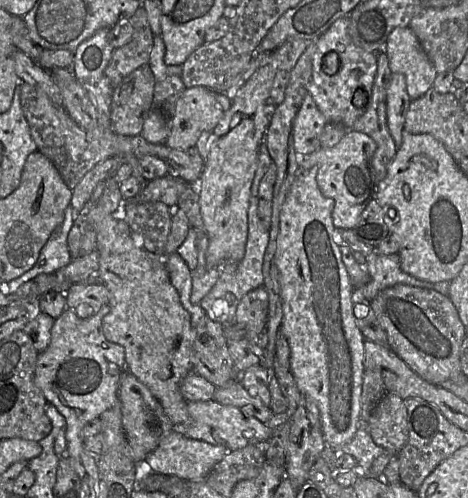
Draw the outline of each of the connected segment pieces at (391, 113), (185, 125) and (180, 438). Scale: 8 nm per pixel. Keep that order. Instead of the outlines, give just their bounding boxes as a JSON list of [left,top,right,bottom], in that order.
[[387,73,410,149],[165,86,231,150],[139,430,229,480]]

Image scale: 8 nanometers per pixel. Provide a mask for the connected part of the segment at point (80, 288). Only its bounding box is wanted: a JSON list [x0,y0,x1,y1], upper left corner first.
[65,282,108,319]

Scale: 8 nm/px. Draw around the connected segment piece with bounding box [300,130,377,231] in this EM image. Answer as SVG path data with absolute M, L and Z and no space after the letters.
M347 130L344 137L331 148L300 157L300 171L317 167L316 181L321 193L334 200L332 221L339 230L352 230L369 202L376 197L377 181L372 157L376 151L375 141L362 132Z

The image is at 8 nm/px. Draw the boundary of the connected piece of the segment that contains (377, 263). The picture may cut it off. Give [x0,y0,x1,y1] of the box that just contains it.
[355,251,449,301]

